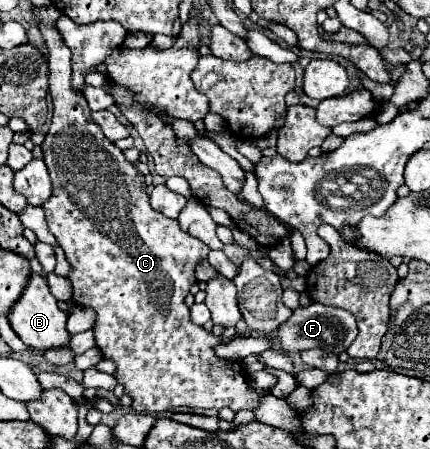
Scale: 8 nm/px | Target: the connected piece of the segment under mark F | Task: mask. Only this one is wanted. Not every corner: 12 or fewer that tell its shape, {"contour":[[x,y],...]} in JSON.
{"contour":[[321,303],[279,325],[283,353],[339,355],[357,337],[351,313]]}

